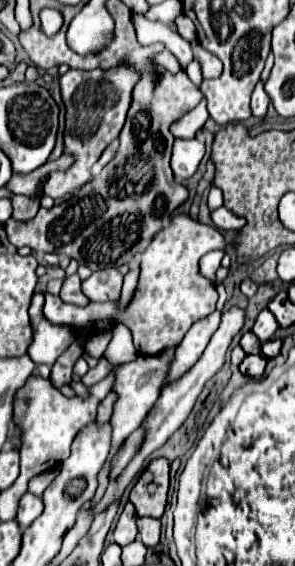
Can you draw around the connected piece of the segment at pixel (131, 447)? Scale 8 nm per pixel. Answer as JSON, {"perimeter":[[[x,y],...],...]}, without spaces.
{"perimeter":[[[139,428],[139,430],[135,430],[127,440],[125,440],[125,450],[123,450],[123,454],[119,456],[119,460],[117,460],[117,464],[115,464],[115,468],[113,468],[113,472],[111,472],[111,478],[115,478],[127,464],[129,464],[129,460],[133,458],[133,454],[137,452],[137,448],[139,448],[139,444],[141,444],[141,440],[143,440],[143,428]]]}

